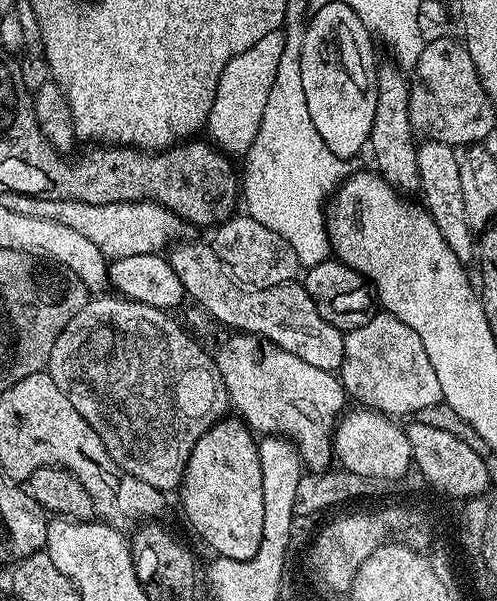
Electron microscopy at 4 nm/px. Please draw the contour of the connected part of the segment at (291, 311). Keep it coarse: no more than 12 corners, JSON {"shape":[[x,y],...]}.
{"shape":[[211,244],[173,245],[187,297],[229,331],[339,371],[345,331],[304,285],[243,286]]}

